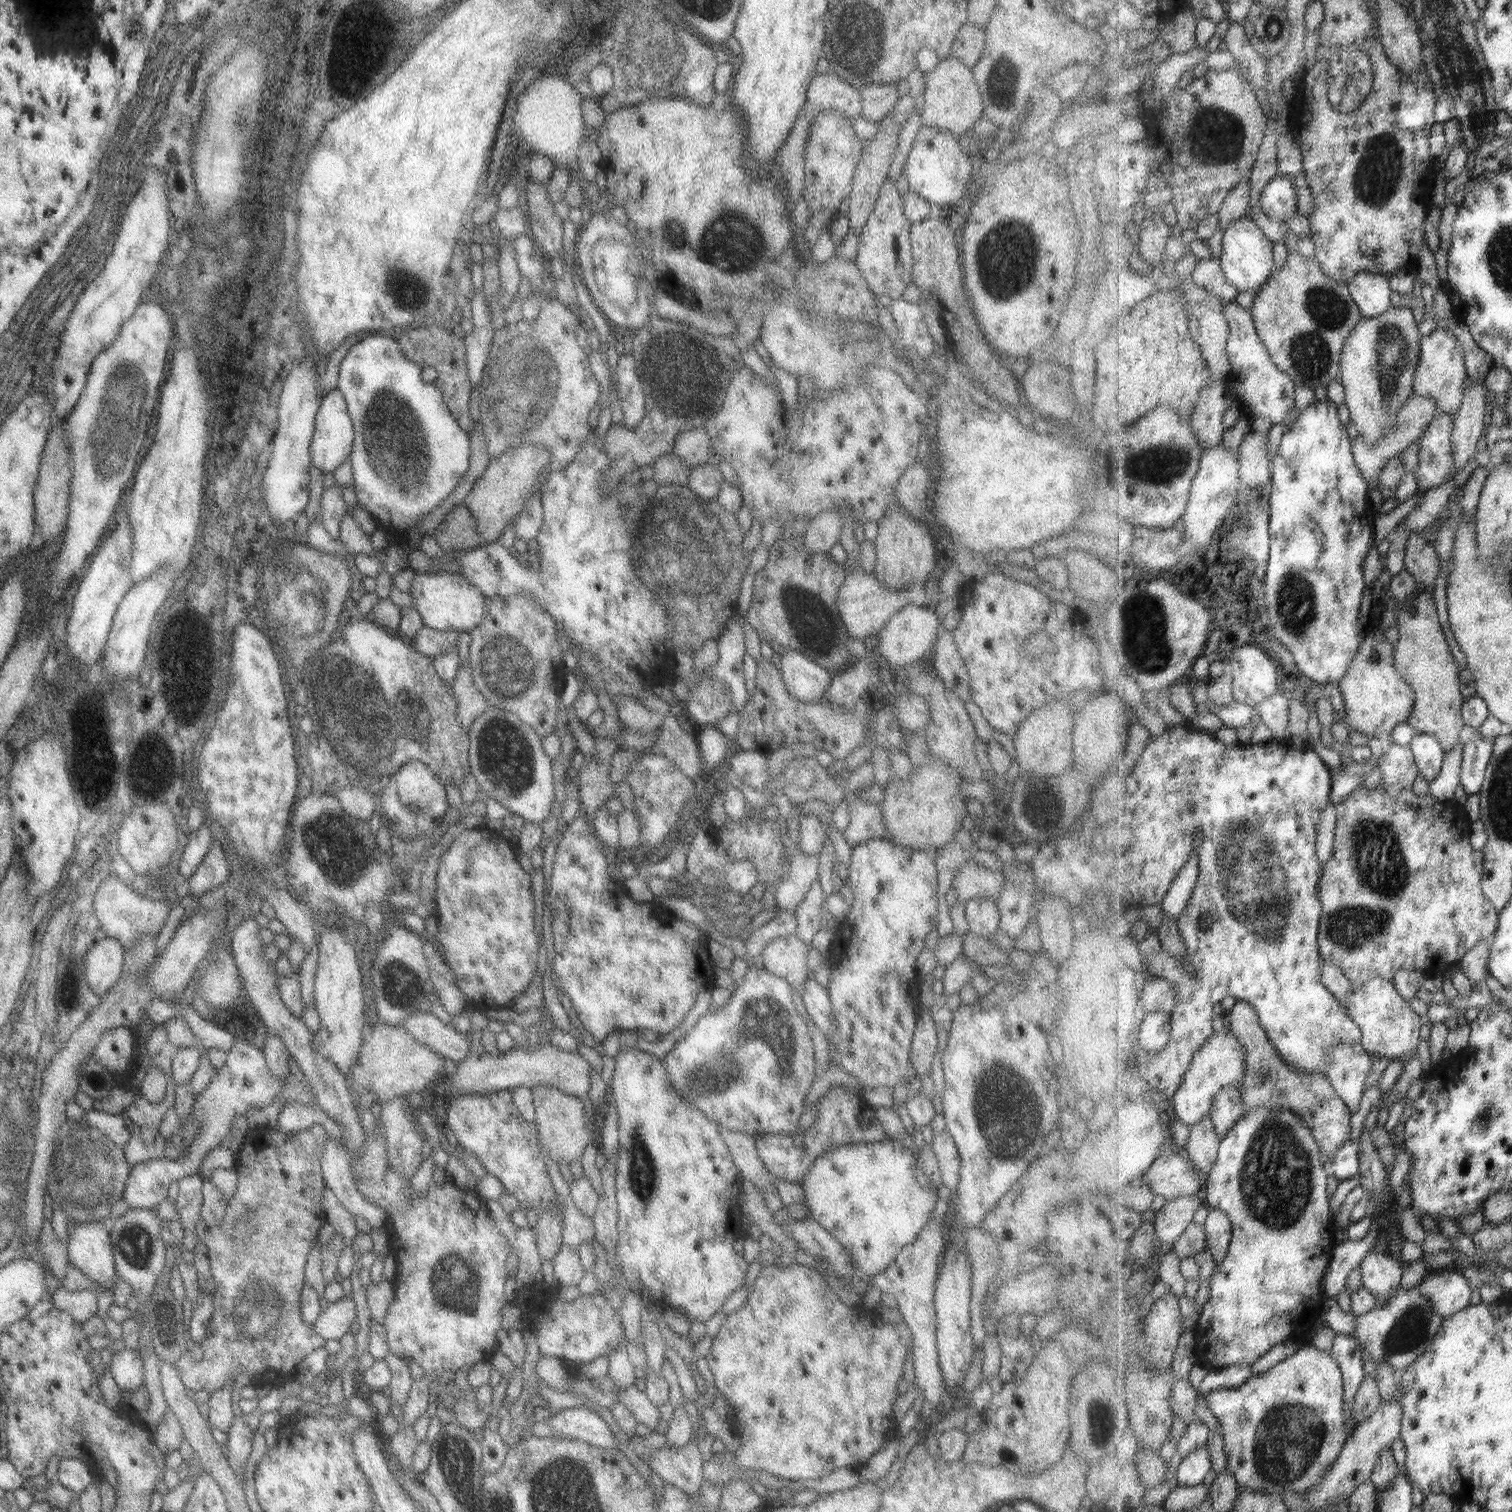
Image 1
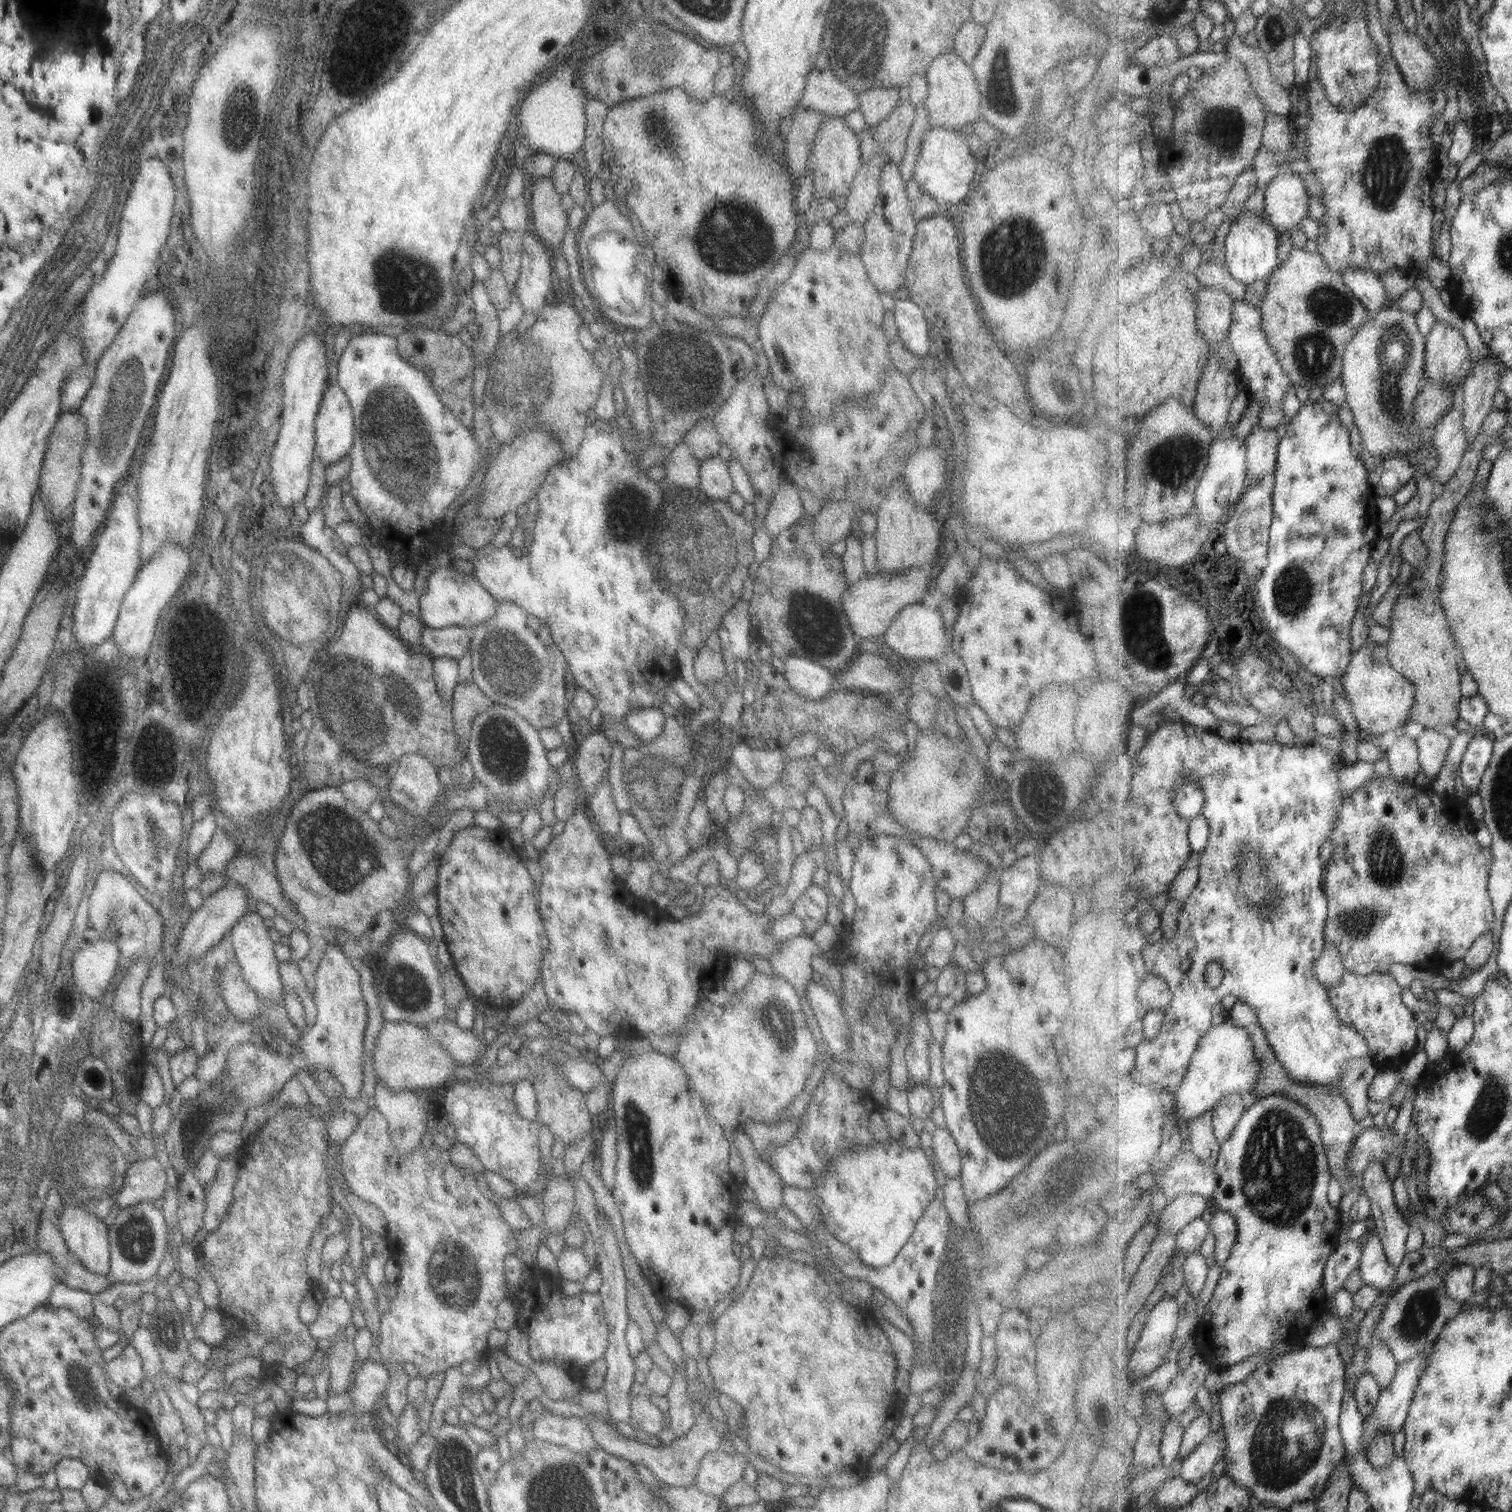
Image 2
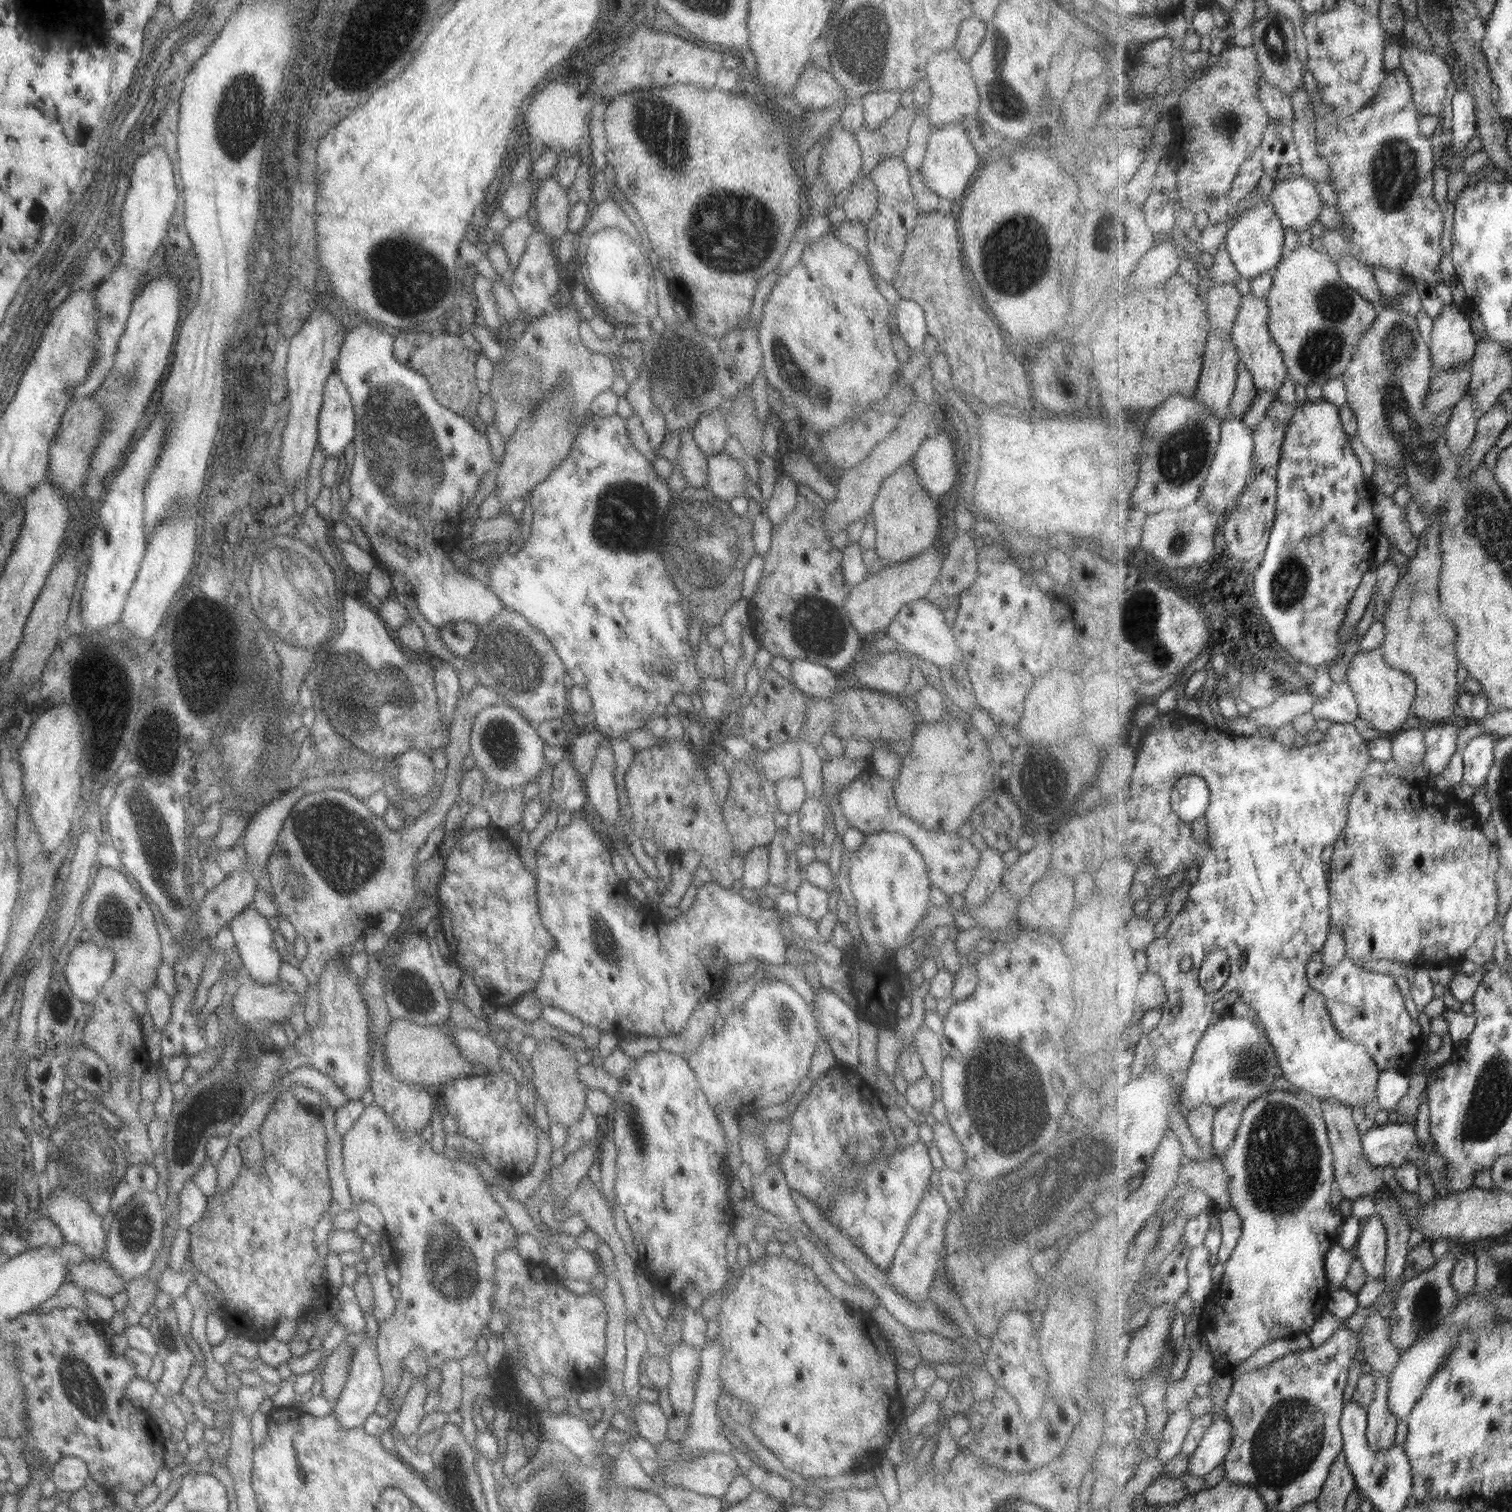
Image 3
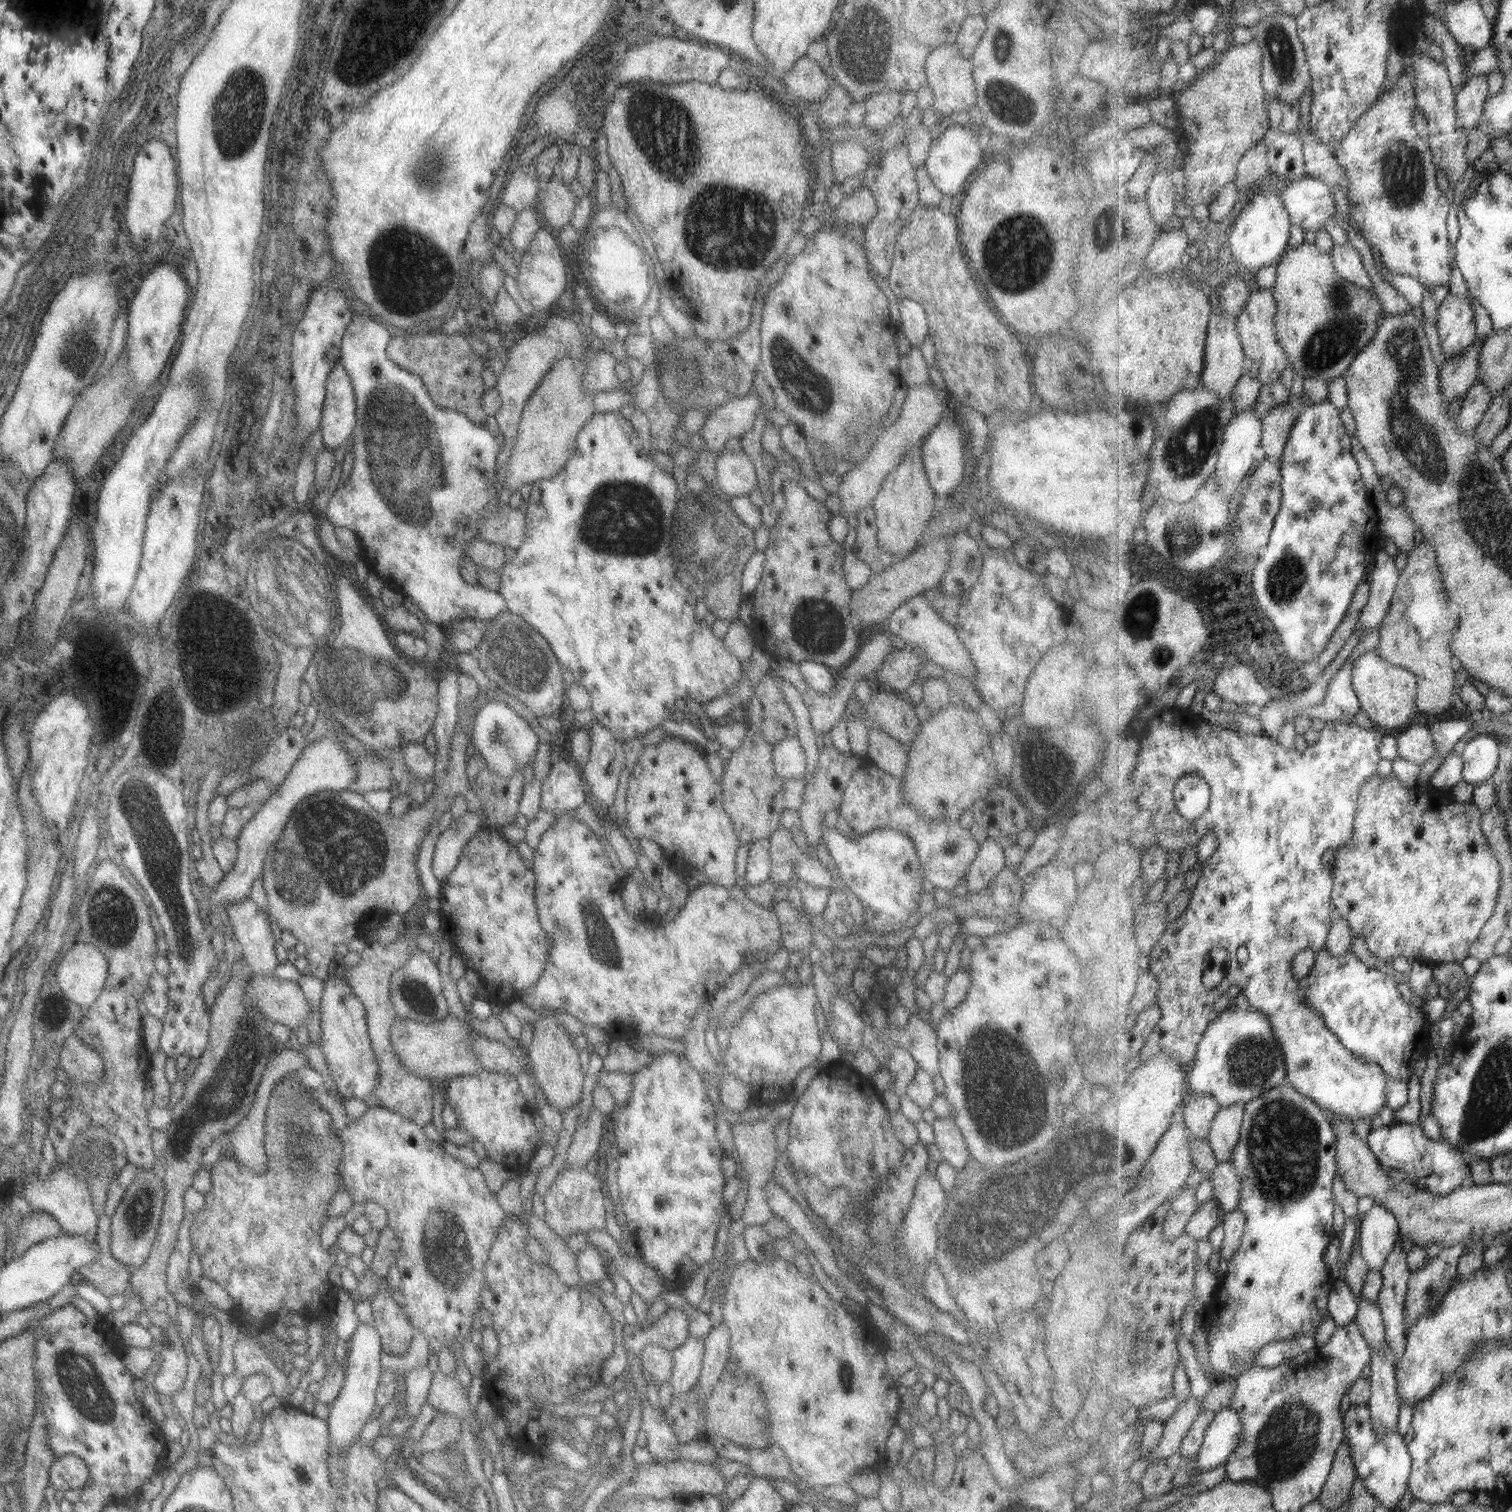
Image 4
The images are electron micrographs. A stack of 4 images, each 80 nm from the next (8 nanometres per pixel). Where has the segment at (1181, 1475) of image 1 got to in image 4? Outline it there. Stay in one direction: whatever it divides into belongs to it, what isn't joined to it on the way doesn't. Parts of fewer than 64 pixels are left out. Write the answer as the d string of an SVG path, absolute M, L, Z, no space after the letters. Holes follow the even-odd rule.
M1226 1407L1216 1413L1215 1420L1213 1420L1210 1427L1206 1430L1206 1439L1202 1444L1202 1450L1196 1456L1198 1468L1201 1472L1209 1472L1226 1464L1231 1453L1239 1446L1241 1431L1240 1414L1237 1414L1236 1410Z

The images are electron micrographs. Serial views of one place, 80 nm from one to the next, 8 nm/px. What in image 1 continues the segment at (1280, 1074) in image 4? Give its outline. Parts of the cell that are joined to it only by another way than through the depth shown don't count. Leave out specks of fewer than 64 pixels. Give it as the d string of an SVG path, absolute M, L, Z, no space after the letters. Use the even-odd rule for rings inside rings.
M1231 1029L1215 1032L1205 1042L1201 1051L1195 1054L1191 1066L1185 1073L1181 1088L1169 1099L1173 1117L1191 1128L1198 1122L1202 1122L1206 1116L1210 1116L1211 1109L1214 1107L1214 1098L1221 1090L1229 1085L1240 1086L1246 1073L1245 1055L1247 1055L1247 1049Z

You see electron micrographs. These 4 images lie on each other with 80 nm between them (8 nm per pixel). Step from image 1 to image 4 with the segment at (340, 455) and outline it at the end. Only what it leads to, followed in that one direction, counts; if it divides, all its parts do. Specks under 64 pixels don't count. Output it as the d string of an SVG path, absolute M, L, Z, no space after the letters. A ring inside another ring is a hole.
M341 363L331 368L331 373L324 383L323 406L319 423L319 434L323 448L329 452L337 452L347 446L355 426L355 401L351 383Z

